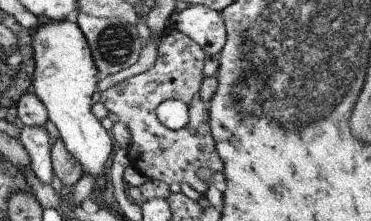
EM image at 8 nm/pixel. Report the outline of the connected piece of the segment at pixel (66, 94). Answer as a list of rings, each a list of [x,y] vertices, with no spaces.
[[[74,18],[62,21],[41,21],[33,34],[33,56],[35,59],[35,72],[33,73],[34,93],[46,106],[49,120],[59,131],[59,137],[64,142],[66,149],[82,164],[85,173],[91,173],[95,179],[104,175],[104,165],[110,155],[114,155],[117,145],[114,143],[110,131],[107,131],[100,120],[92,114],[92,105],[97,98],[98,72],[90,51],[90,46],[84,33]]]

